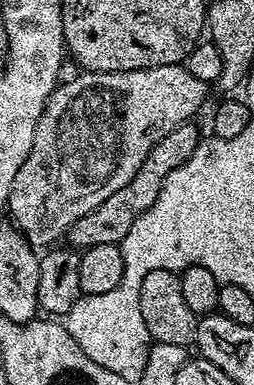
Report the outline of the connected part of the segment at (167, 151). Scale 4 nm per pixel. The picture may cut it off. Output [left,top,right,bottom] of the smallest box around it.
[64,123,200,251]

